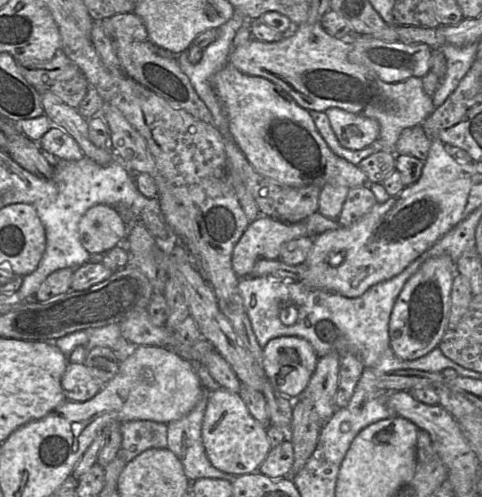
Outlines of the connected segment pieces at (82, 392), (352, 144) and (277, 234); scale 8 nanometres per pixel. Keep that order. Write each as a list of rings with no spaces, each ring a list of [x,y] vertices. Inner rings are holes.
[[[78,363],[67,365],[61,386],[66,399],[74,402],[86,402],[103,388],[103,384],[90,374],[87,367]]]
[[[340,108],[325,111],[340,145],[349,150],[361,150],[373,144],[379,137],[377,120],[356,115]]]
[[[260,215],[251,221],[232,252],[232,268],[239,279],[248,277],[260,260],[278,260],[282,246],[301,237],[314,238],[304,223],[289,224]]]

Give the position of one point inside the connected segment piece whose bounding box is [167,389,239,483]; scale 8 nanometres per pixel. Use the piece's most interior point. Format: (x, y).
(184, 436)

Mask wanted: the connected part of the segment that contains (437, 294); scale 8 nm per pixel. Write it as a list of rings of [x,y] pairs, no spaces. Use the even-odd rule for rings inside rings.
[[[436,256],[427,259],[404,284],[389,320],[390,348],[397,357],[415,360],[438,347],[448,328],[450,291],[456,272],[450,256]]]

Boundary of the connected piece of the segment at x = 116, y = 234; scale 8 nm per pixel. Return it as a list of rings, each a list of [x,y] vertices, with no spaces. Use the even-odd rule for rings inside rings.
[[[98,204],[82,216],[78,230],[81,244],[90,254],[105,254],[126,239],[129,227],[115,208]]]

